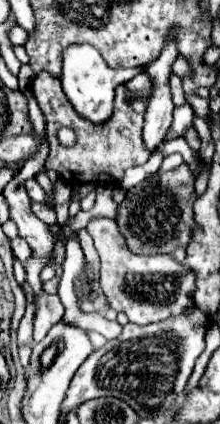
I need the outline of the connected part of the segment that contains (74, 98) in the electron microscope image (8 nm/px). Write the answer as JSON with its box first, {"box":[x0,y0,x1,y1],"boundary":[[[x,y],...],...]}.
{"box":[62,45,143,125],"boundary":[[[72,45],[64,51],[64,67],[62,67],[62,91],[66,93],[68,101],[72,103],[72,107],[78,111],[78,115],[82,115],[84,119],[88,119],[94,125],[102,125],[110,119],[110,115],[114,113],[115,89],[120,83],[126,83],[130,77],[138,75],[143,71],[143,67],[129,69],[110,69],[106,65],[106,61],[102,59],[102,55],[98,53],[98,49],[94,49],[92,45]]]}

